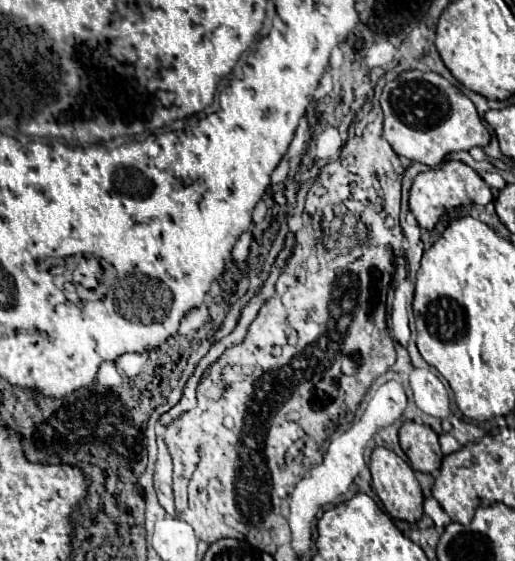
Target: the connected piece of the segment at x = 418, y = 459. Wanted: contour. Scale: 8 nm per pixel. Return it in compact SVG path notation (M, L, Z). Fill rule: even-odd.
M403 421L399 429L399 443L415 471L437 475L443 461L443 453L437 441L437 433L429 425Z

